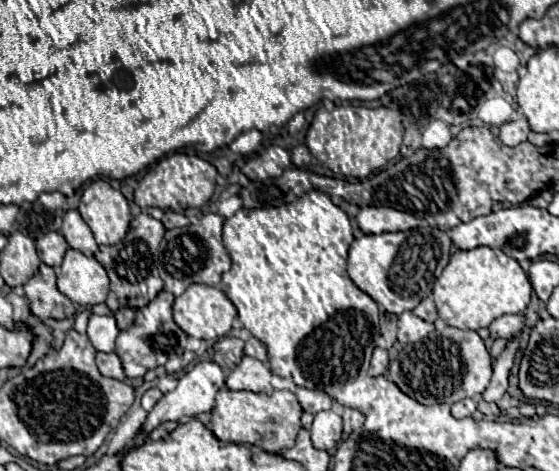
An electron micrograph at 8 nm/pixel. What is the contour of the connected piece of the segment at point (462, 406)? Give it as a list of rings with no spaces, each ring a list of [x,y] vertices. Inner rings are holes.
[[[464,398],[452,406],[452,416],[454,418],[466,418],[466,416],[472,416],[474,410],[476,410],[476,400]]]

